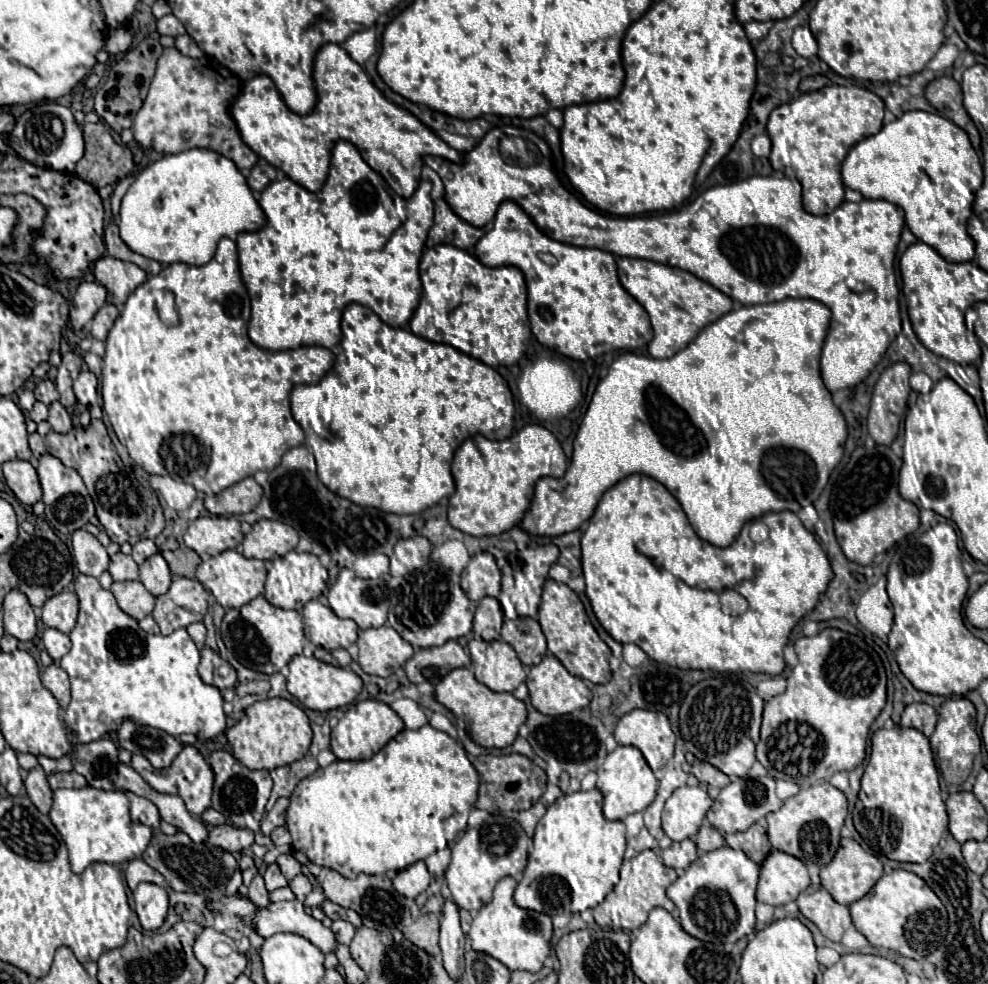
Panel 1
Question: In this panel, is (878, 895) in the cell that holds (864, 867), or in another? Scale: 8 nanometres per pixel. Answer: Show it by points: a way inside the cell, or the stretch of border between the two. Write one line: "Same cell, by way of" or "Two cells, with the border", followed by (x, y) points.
Two cells, with the border (849, 907), (859, 898), (863, 898), (886, 871)

